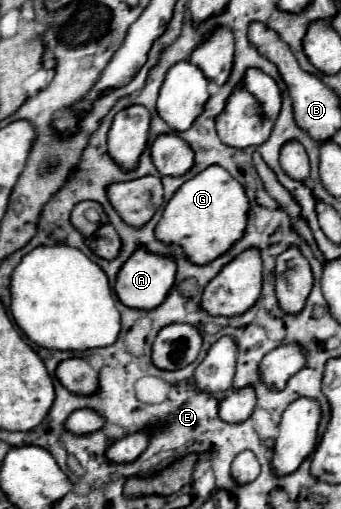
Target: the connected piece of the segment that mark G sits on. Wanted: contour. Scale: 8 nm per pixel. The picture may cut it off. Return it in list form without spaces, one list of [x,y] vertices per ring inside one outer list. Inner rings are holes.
[[[212,165],[194,179],[186,181],[166,203],[162,219],[156,225],[156,239],[166,245],[178,245],[196,265],[208,265],[228,253],[248,225],[248,197],[244,187],[220,165]]]

